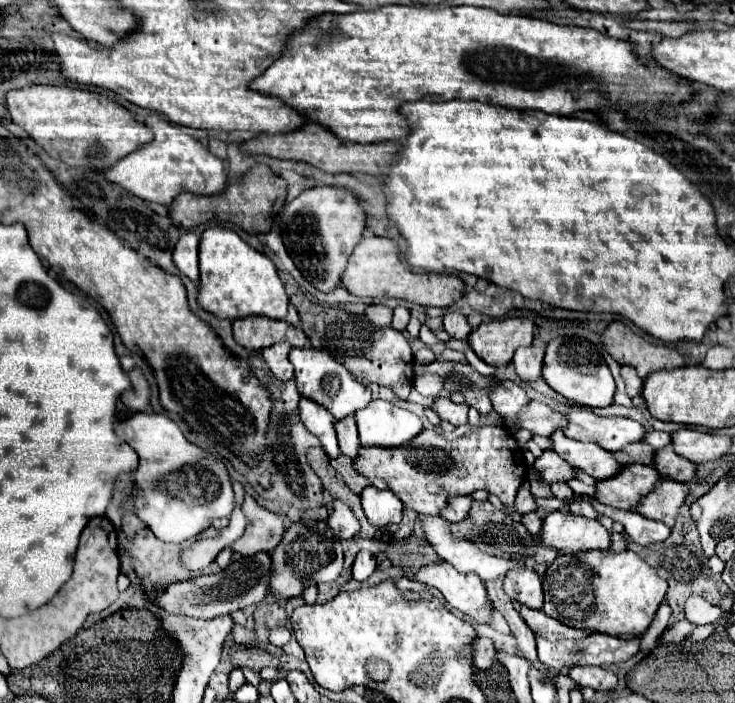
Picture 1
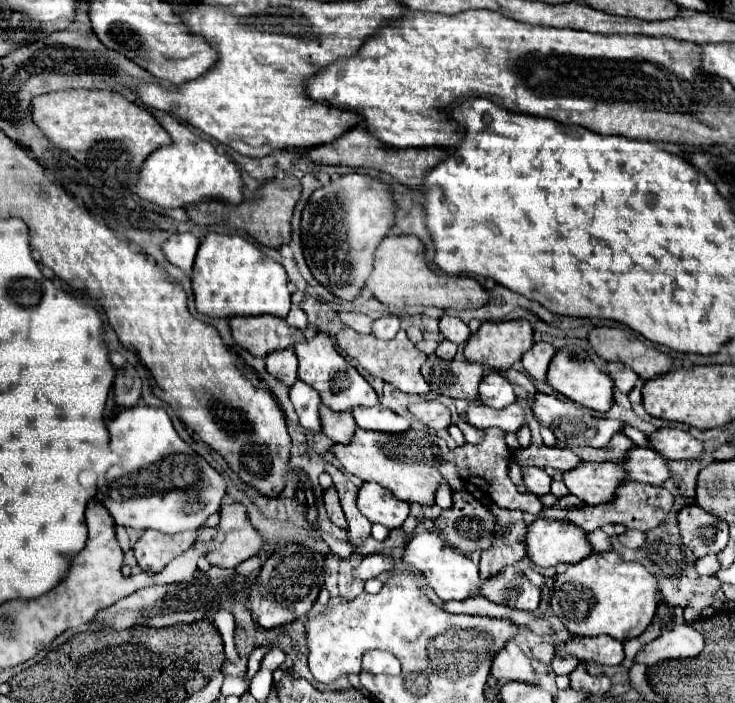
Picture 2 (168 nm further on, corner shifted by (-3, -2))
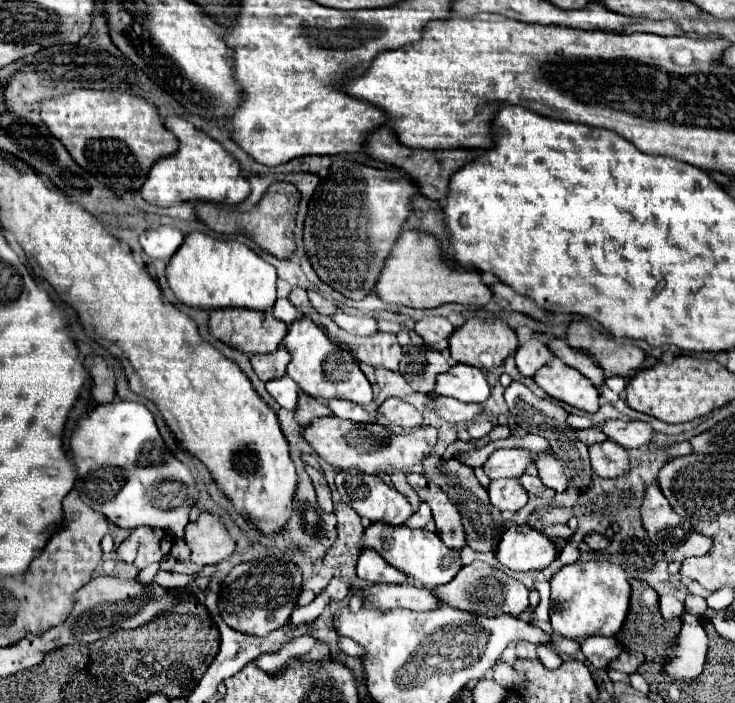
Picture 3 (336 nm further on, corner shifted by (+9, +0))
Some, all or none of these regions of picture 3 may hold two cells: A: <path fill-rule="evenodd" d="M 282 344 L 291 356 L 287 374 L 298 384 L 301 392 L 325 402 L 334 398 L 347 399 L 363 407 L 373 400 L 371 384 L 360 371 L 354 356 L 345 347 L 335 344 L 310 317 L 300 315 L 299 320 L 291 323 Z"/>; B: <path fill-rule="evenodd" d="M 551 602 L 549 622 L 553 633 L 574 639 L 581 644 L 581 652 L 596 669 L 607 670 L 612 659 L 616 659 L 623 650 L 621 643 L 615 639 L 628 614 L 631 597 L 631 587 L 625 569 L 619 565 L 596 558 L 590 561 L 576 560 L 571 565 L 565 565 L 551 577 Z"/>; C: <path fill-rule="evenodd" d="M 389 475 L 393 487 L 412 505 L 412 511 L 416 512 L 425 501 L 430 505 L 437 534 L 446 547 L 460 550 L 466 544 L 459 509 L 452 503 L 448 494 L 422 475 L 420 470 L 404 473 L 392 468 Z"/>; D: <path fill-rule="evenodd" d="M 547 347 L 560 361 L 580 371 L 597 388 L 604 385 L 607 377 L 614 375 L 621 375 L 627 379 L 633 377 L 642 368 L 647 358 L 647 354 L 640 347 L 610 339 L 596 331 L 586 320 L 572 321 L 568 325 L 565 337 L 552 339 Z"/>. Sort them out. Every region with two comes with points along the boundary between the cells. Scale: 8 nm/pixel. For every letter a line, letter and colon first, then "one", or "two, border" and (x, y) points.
A: one
B: two, border (614, 637), (594, 634), (587, 636), (580, 643)
C: two, border (405, 473), (407, 484), (422, 502)
D: two, border (564, 337), (566, 342), (572, 347), (585, 352), (607, 376)

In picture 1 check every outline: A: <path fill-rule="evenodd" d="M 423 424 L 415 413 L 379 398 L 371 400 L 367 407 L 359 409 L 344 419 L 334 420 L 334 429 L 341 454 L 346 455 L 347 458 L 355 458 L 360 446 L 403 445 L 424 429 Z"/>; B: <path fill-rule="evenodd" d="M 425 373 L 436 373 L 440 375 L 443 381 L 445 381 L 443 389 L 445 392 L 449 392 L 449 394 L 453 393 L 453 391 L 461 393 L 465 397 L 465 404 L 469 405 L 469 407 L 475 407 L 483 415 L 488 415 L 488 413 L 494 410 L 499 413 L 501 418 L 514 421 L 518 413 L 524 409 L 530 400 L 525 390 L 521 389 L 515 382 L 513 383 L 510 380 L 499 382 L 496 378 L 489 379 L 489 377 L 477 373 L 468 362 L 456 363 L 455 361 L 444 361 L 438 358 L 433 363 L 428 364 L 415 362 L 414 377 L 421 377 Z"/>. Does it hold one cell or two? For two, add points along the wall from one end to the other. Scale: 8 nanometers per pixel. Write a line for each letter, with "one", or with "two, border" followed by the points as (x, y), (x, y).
A: two, border (354, 414), (357, 430), (360, 445)
B: two, border (498, 382), (487, 393), (490, 405), (494, 409)

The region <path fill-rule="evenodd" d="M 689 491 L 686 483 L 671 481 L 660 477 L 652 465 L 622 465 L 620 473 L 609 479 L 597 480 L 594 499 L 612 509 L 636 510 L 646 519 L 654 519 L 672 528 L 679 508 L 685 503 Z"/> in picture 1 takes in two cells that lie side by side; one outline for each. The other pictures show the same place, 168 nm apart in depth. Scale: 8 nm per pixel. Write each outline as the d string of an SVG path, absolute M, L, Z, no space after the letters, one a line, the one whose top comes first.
M622 465L620 473L597 480L594 499L612 509L636 510L638 501L661 479L652 465Z
M661 478L649 493L638 501L636 513L672 528L677 512L685 503L688 493L686 483Z

